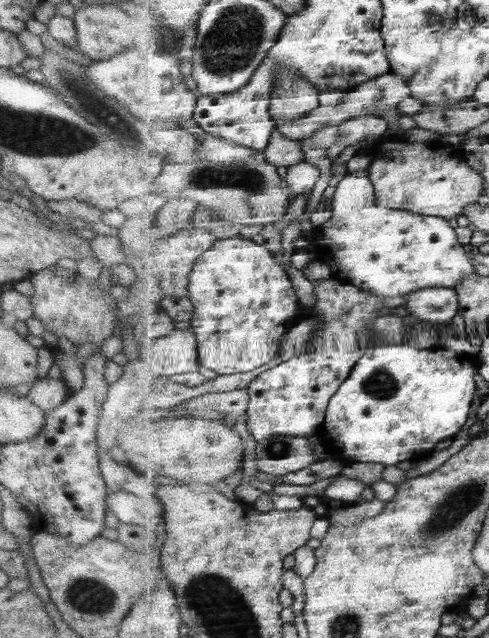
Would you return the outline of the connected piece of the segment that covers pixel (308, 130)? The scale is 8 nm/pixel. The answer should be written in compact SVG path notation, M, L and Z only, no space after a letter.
M393 72L383 74L377 78L373 78L373 80L358 84L354 89L347 91L347 96L343 98L341 104L337 104L337 106L320 106L301 119L277 125L277 130L281 132L280 137L283 139L303 141L305 138L313 136L319 128L339 126L346 120L351 120L357 116L377 115L379 112L395 110L399 106L399 102L403 102L409 96L412 96L411 87L400 75L396 75Z

